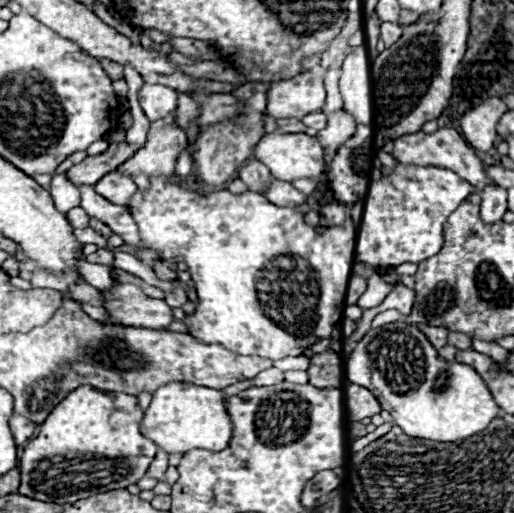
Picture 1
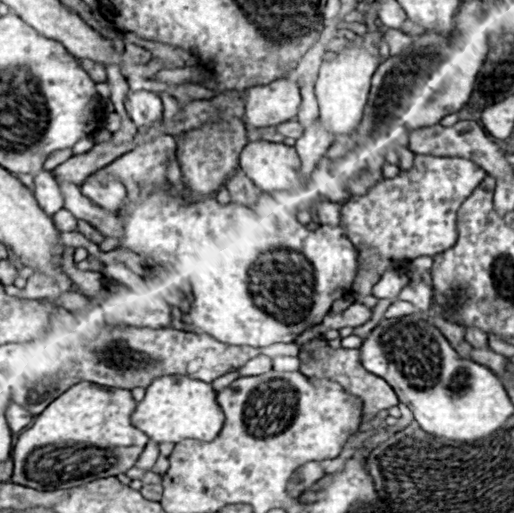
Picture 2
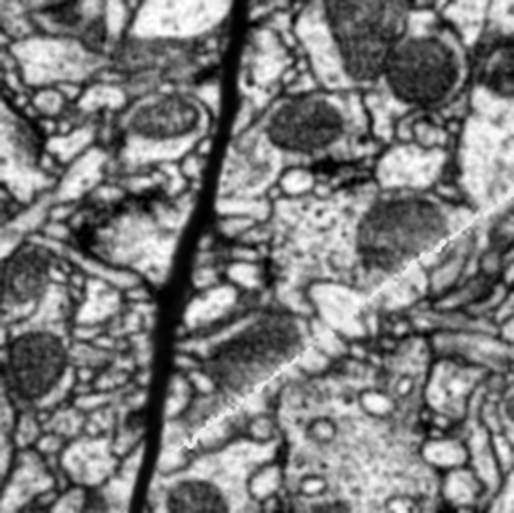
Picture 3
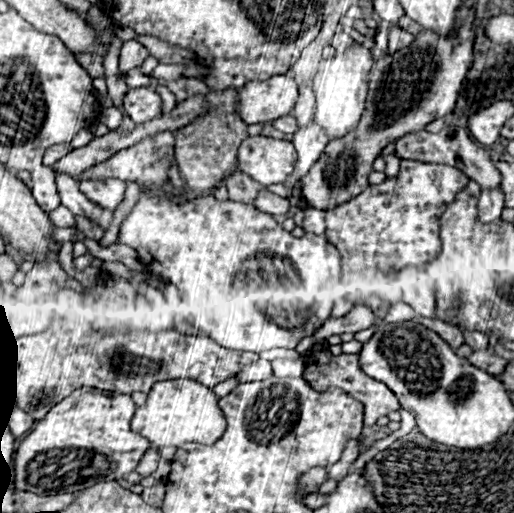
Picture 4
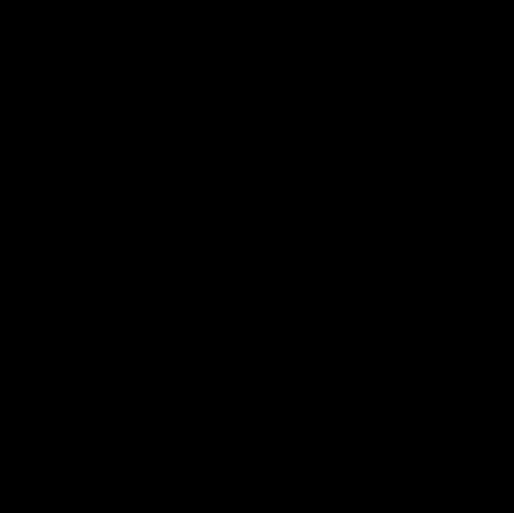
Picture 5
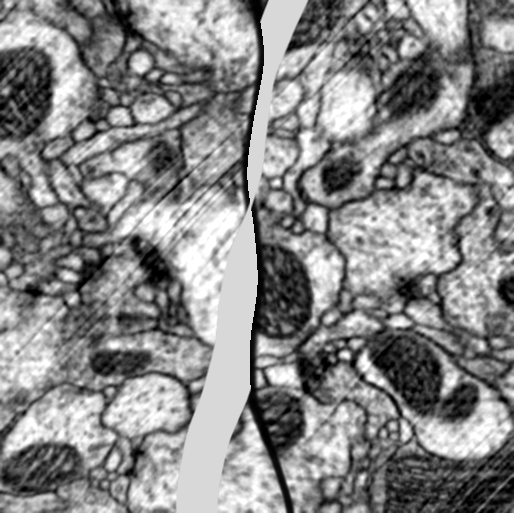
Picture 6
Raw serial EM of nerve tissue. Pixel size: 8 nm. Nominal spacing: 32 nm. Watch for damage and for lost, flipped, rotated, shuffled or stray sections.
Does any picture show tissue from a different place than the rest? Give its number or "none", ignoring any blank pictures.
3

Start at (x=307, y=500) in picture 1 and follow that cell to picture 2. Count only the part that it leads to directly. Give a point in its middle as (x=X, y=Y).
(x=308, y=476)

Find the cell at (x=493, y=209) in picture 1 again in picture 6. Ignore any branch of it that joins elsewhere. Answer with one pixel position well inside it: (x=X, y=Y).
(x=507, y=234)

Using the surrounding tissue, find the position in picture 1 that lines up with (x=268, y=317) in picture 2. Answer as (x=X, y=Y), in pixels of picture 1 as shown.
(x=276, y=329)

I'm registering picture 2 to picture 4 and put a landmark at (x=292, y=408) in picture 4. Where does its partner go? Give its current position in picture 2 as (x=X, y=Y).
(x=291, y=403)

